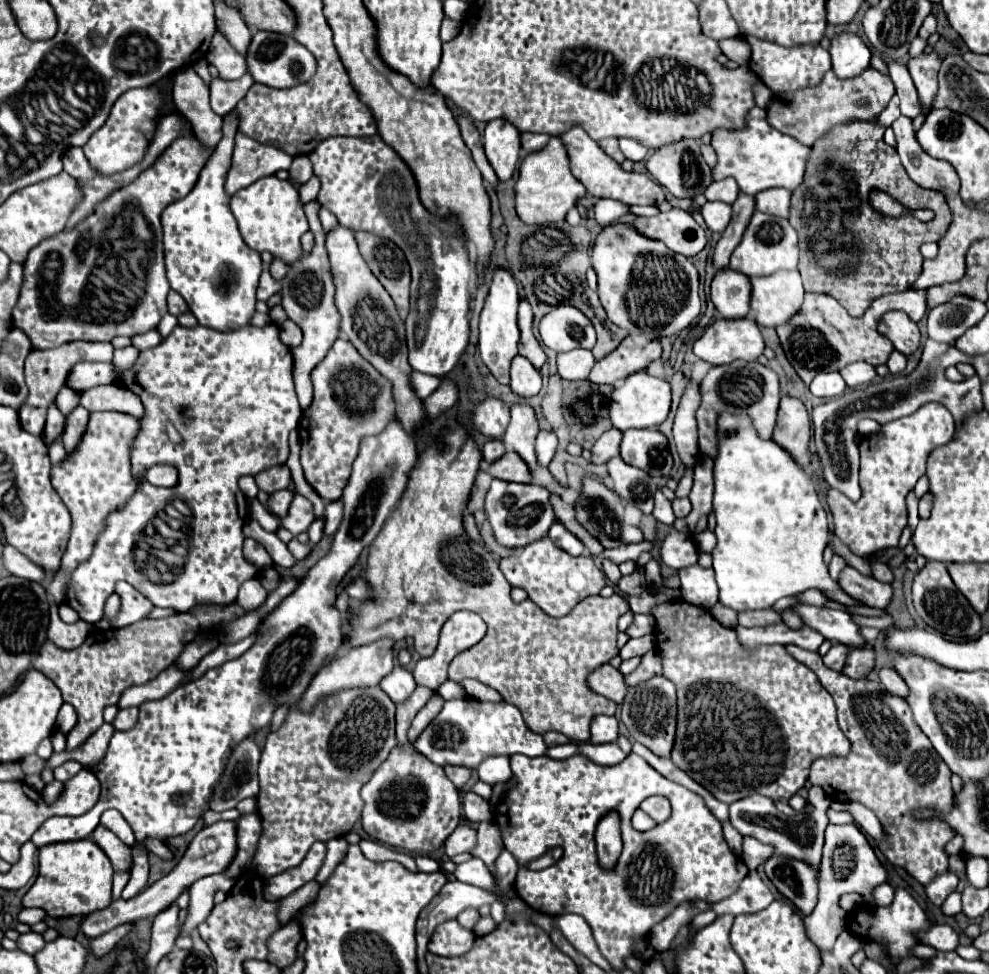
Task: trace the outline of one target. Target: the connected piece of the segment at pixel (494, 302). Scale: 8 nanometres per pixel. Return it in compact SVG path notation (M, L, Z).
M495 269L493 273L493 283L489 289L489 295L485 299L485 307L481 313L481 337L479 337L479 353L483 363L489 367L493 377L499 383L509 383L509 367L513 357L517 355L517 345L519 345L519 329L517 329L517 283L511 277L509 271L505 269Z

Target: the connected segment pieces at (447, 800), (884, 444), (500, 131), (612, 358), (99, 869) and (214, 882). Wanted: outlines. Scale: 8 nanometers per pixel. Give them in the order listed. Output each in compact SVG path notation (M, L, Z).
M409 743L405 747L393 747L385 763L361 789L361 799L365 801L361 815L365 833L409 853L431 853L439 849L455 831L461 817L459 791L447 779L443 767L425 759Z
M929 403L925 407L921 407L919 411L915 411L909 417L901 417L897 421L891 421L887 425L881 425L881 429L877 433L871 435L863 435L861 443L859 443L860 452L860 468L859 480L863 493L859 501L851 501L847 499L843 493L839 493L837 489L827 489L827 505L829 511L833 515L833 525L835 525L835 535L859 557L871 557L883 549L889 547L897 547L899 537L903 533L903 529L907 527L907 507L905 507L905 497L909 495L909 491L915 487L917 479L921 475L925 475L925 461L927 455L939 447L939 445L947 445L955 435L955 421L953 415L949 415L949 411L943 405L937 403Z
M495 119L487 123L483 133L483 147L487 161L491 163L499 181L511 179L519 163L519 149L521 149L517 127L507 123L505 119Z
M625 337L621 345L599 359L587 377L587 381L597 385L613 385L619 379L629 377L635 371L643 371L651 361L661 357L661 345L659 341L649 341L647 345L637 345L631 337Z
M91 841L57 843L39 849L39 875L23 897L23 907L39 907L49 917L83 917L111 903L113 867L109 857Z
M229 867L223 873L199 879L197 883L193 883L189 887L189 895L191 895L191 903L187 909L189 917L183 923L181 935L189 935L201 921L205 921L205 917L213 909L213 893L215 891L225 891L225 893L229 891Z

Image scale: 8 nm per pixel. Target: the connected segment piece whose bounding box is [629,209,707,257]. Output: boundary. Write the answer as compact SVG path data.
M683 209L657 213L655 217L637 217L633 223L629 223L629 227L631 225L647 239L663 241L671 251L677 251L685 257L697 255L707 243L705 229L697 225L689 211Z

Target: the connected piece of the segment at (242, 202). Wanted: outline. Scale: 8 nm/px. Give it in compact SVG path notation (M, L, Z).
M275 175L255 181L231 197L231 211L239 223L239 231L245 243L251 249L259 253L269 251L273 257L283 259L287 265L301 257L299 239L309 231L309 223L299 203L299 193L289 181L281 181Z

